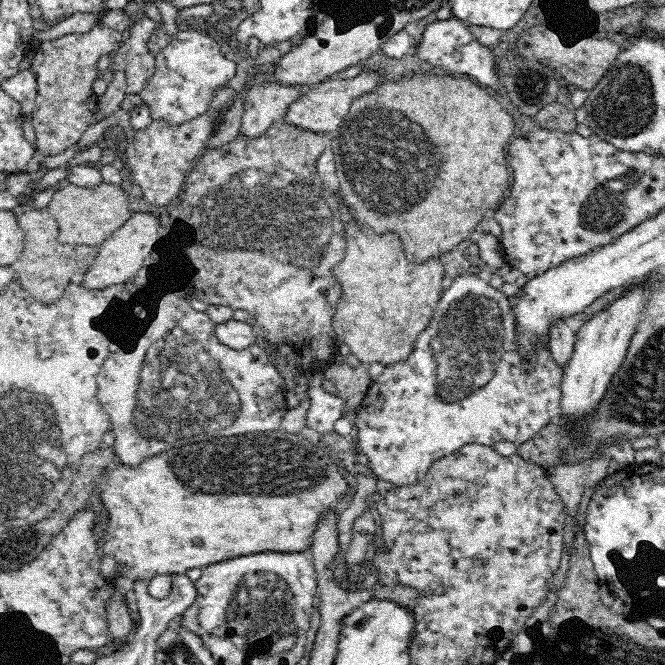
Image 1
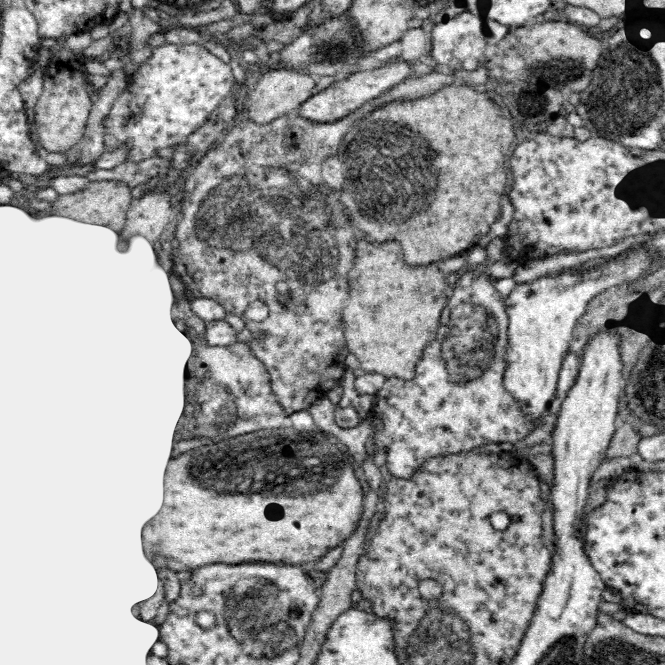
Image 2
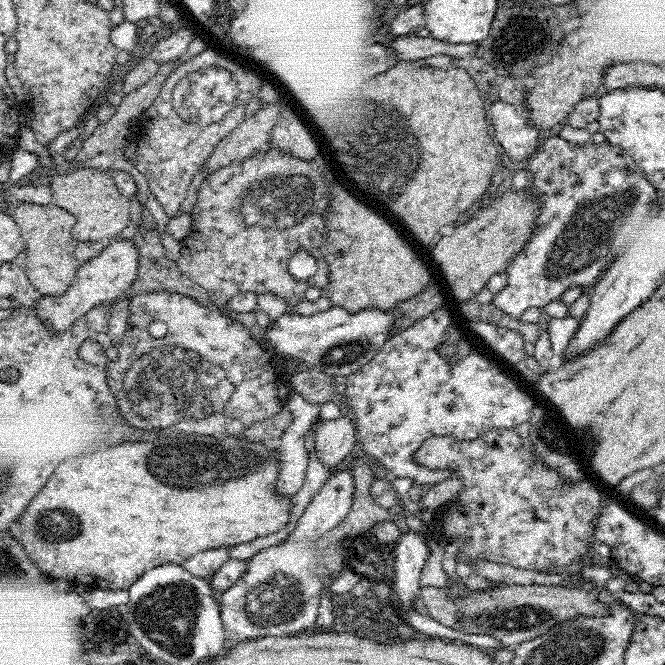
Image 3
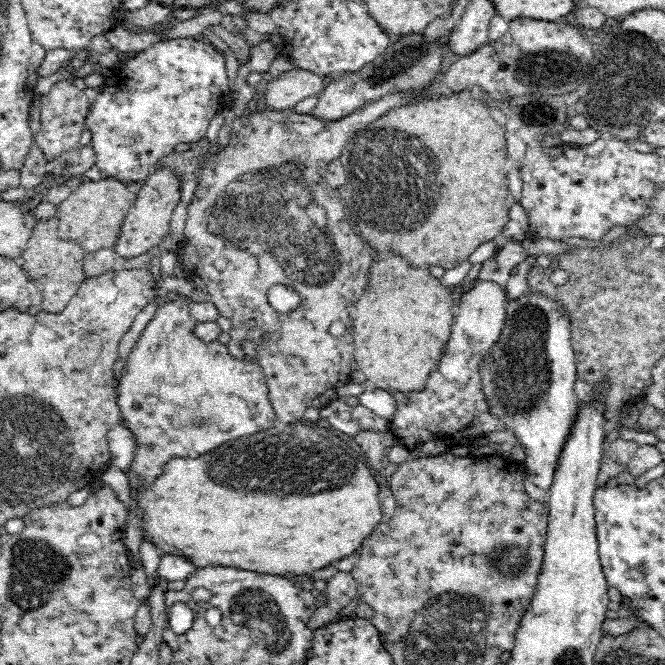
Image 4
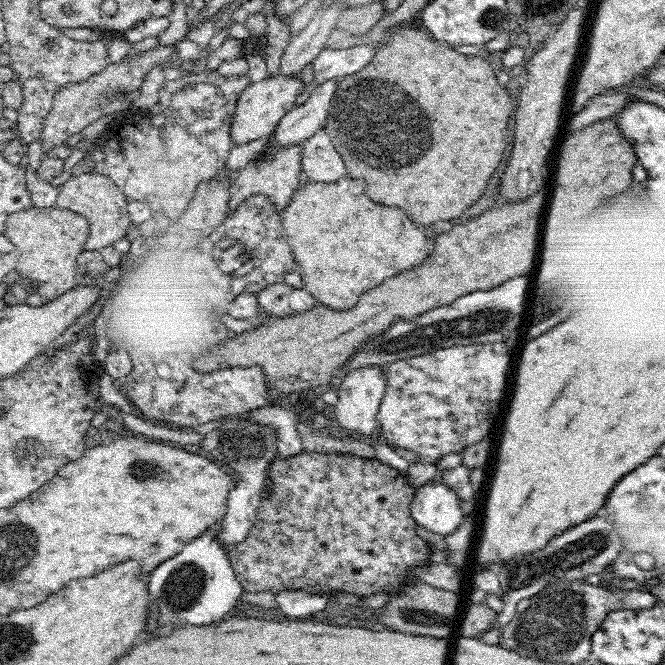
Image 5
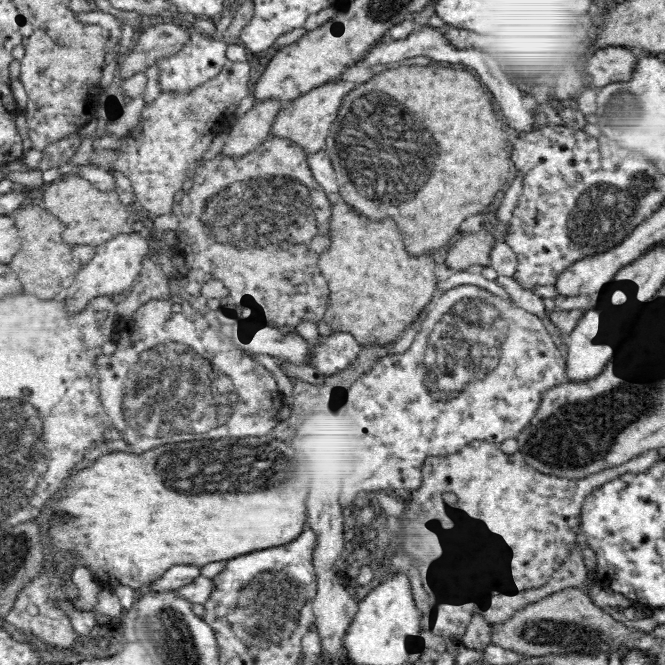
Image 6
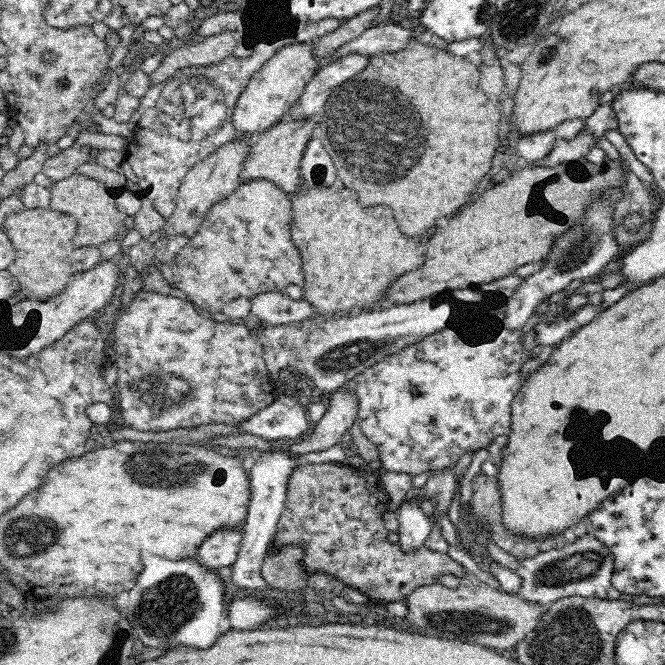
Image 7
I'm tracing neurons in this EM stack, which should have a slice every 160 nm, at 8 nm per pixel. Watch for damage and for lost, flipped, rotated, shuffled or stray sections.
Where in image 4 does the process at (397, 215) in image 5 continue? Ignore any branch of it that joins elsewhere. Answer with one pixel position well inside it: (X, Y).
(403, 320)

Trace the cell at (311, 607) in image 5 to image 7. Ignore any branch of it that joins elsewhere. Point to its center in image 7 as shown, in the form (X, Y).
(267, 481)

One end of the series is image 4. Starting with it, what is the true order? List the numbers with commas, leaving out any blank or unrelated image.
4, 2, 1, 6, 3, 7, 5

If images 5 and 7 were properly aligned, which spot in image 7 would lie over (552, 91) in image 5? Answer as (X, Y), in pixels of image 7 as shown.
(531, 86)

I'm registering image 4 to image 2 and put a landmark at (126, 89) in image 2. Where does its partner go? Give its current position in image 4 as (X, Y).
(126, 89)

